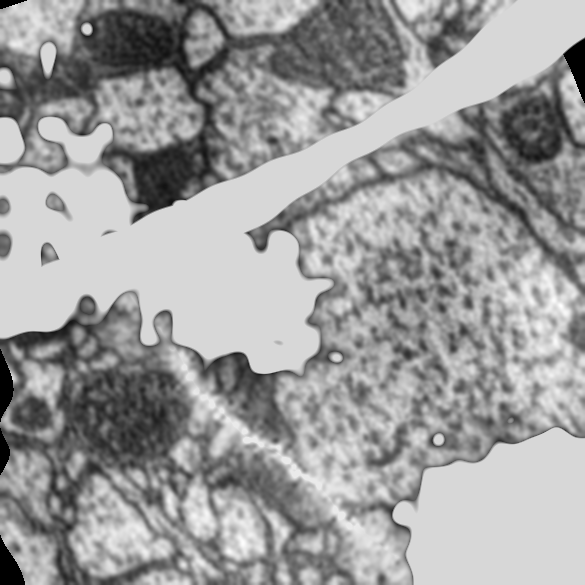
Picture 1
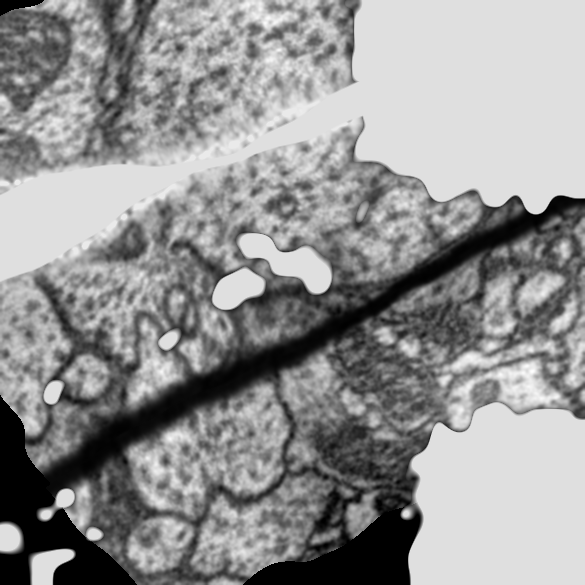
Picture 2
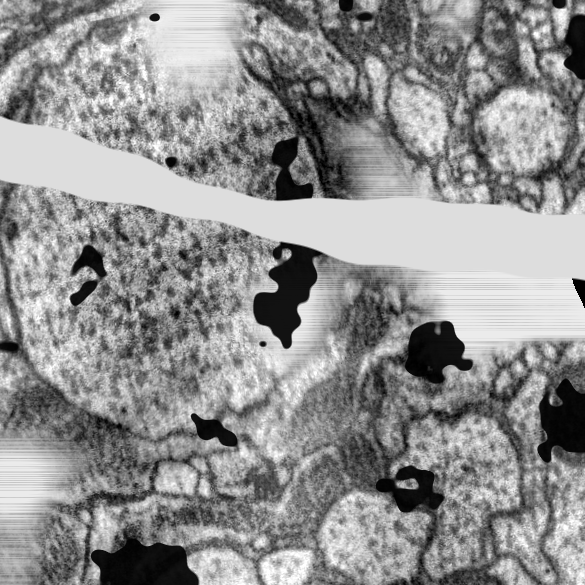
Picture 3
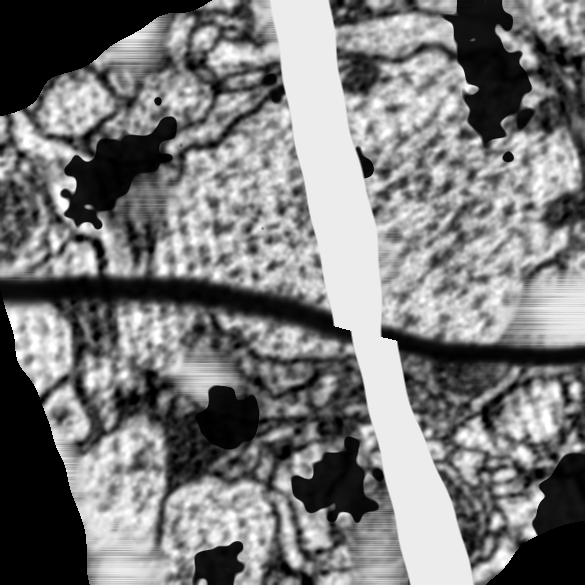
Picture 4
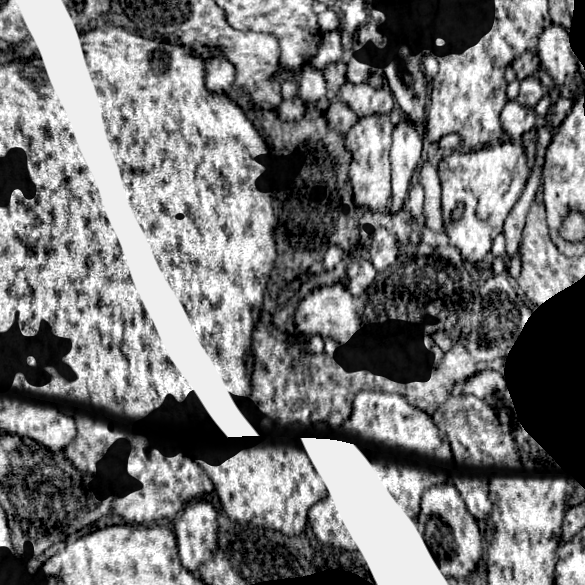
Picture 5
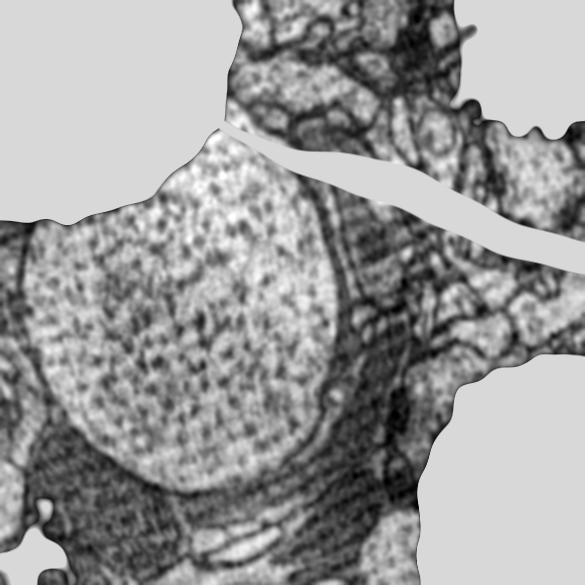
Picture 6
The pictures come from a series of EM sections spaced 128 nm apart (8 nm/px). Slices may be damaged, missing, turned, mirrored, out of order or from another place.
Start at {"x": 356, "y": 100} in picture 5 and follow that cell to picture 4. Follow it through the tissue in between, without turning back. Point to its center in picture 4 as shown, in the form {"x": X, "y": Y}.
{"x": 574, "y": 391}

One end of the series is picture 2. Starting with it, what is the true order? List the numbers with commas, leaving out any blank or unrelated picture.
2, 5, 1, 4, 3, 6

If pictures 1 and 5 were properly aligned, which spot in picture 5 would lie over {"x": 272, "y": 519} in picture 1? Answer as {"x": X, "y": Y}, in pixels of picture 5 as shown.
{"x": 338, "y": 152}

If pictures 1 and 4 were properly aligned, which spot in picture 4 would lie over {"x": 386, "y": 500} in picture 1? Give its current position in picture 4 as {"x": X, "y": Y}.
{"x": 532, "y": 275}

